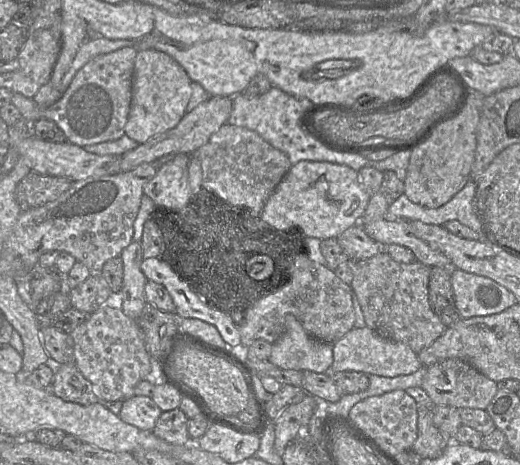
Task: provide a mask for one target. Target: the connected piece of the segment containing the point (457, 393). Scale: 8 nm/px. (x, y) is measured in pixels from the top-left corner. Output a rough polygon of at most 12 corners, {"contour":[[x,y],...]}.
{"contour":[[467,362],[426,367],[433,405],[486,410],[495,381]]}

